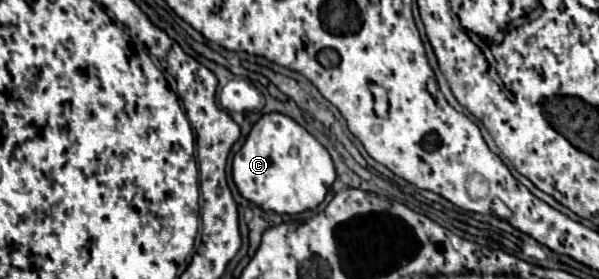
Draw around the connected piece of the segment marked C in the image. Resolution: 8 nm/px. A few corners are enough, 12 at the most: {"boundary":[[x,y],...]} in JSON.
{"boundary":[[263,115],[233,159],[261,209],[315,209],[335,181],[327,149]]}

